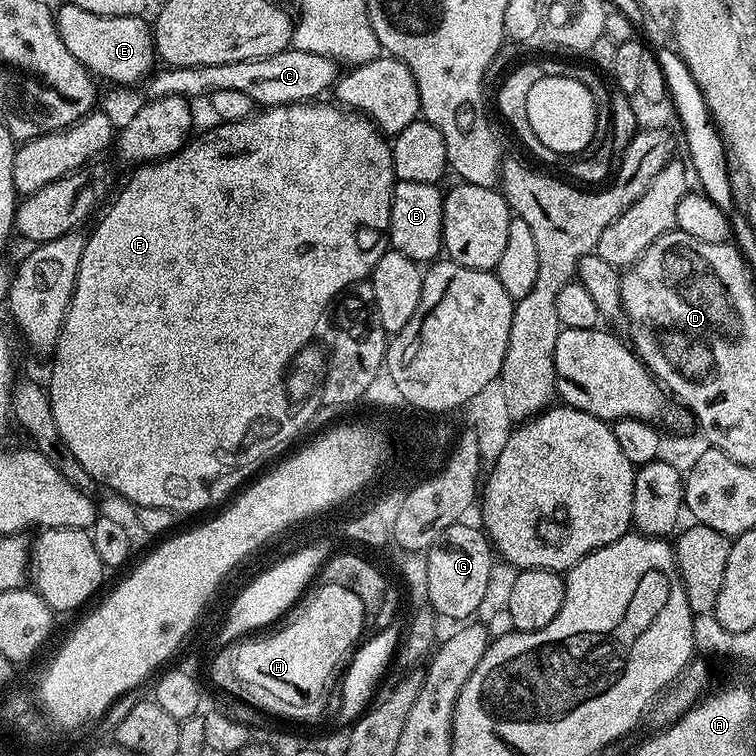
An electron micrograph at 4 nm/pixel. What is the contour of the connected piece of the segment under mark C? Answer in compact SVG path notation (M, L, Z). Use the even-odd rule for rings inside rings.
M291 46L283 52L258 58L257 60L243 60L229 64L198 64L186 68L161 67L153 71L143 81L145 97L157 100L167 96L211 97L218 90L238 90L238 94L246 94L253 105L276 108L279 104L302 104L315 101L324 91L331 89L338 79L338 65L336 61L320 54L306 54L306 50L298 50Z

